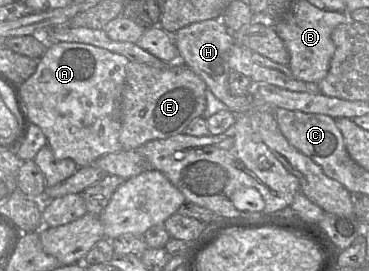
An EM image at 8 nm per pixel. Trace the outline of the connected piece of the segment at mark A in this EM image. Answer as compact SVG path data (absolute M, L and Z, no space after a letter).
M47 43L47 49L39 59L35 73L22 84L21 94L30 120L45 134L47 145L56 159L71 159L80 168L92 165L104 155L122 150L119 141L121 99L128 62L120 54L89 44Z

